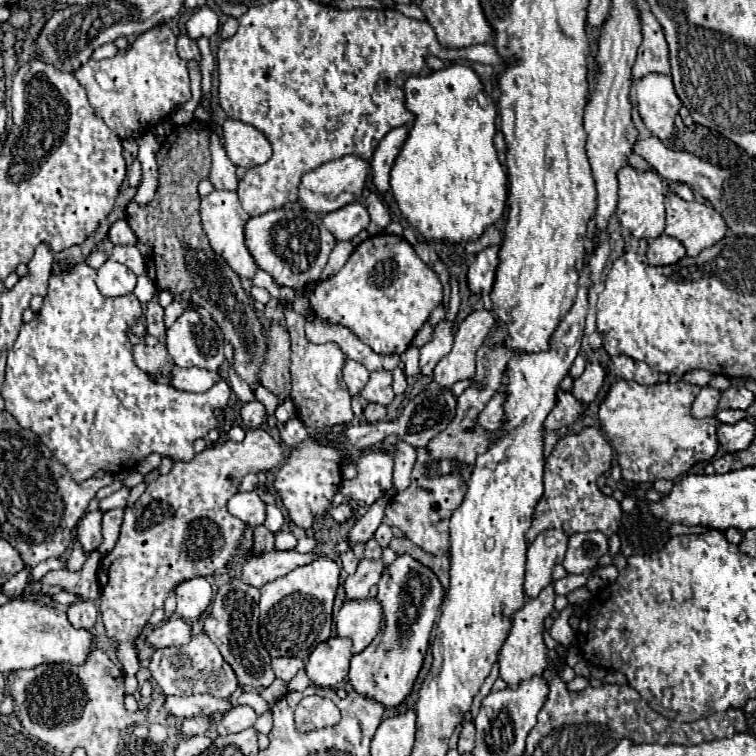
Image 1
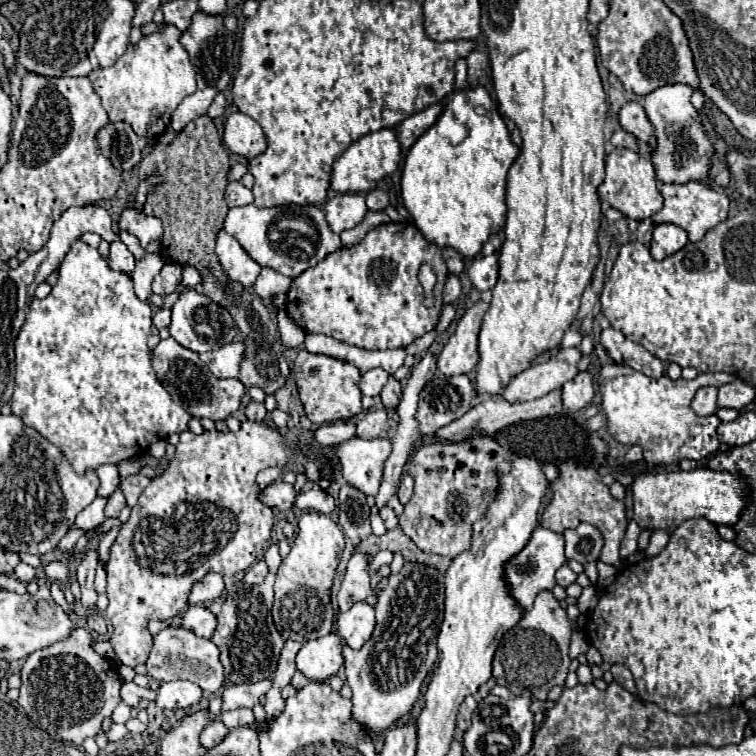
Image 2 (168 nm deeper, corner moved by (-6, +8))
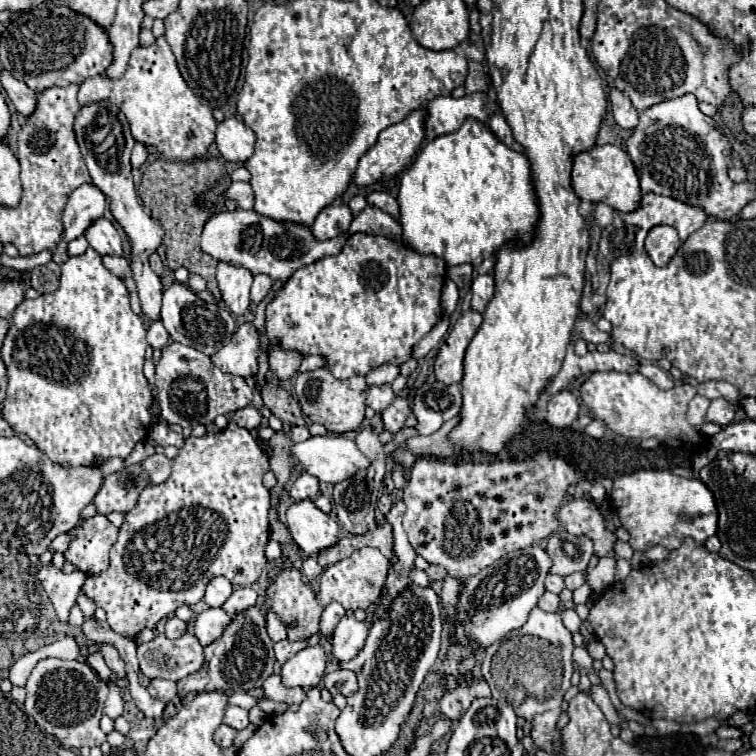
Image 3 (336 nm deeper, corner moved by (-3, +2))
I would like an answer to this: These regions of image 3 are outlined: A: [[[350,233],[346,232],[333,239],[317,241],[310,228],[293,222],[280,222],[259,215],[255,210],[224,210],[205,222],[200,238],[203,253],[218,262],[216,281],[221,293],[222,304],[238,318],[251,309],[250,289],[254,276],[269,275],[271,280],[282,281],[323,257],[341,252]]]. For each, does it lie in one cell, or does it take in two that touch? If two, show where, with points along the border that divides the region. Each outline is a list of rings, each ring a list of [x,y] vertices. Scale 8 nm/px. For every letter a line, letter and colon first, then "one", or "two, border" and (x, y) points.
A: two, border (218, 262), (222, 261), (246, 268), (254, 275)

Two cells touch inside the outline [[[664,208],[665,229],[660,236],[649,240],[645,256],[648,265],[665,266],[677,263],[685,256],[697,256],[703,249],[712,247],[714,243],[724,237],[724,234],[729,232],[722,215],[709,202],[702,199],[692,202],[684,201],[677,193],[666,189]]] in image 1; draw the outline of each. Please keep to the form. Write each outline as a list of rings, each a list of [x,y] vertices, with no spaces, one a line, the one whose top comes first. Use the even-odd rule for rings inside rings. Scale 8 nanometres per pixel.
[[[666,189],[665,199],[665,229],[664,234],[678,239],[686,249],[686,256],[694,257],[702,252],[703,249],[712,247],[714,243],[727,234],[728,228],[724,218],[709,202],[697,199],[692,202],[684,201],[677,193]]]
[[[664,232],[653,240],[649,240],[646,252],[648,265],[665,266],[677,263],[686,256],[686,249],[682,243]]]

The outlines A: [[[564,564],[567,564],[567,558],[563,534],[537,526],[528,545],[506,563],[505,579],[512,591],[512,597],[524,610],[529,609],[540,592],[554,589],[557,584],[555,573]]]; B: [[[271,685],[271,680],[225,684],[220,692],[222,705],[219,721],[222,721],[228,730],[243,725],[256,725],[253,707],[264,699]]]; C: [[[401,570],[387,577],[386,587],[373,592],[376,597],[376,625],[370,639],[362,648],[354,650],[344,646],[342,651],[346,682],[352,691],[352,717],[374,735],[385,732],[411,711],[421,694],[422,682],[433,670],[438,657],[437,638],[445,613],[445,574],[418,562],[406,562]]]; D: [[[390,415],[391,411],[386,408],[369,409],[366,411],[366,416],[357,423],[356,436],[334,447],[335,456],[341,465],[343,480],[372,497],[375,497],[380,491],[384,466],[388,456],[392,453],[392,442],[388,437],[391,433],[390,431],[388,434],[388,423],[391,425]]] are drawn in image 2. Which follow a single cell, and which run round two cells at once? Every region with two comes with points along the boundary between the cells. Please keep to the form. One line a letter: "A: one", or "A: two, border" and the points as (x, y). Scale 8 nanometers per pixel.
A: one
B: two, border (252, 709), (248, 707), (233, 708), (221, 714)
C: one
D: two, border (356, 436), (361, 438), (387, 437)

